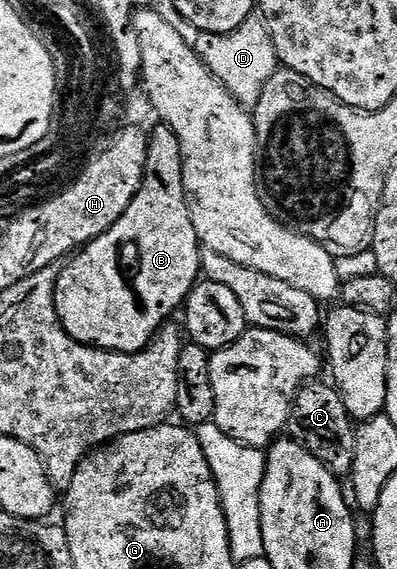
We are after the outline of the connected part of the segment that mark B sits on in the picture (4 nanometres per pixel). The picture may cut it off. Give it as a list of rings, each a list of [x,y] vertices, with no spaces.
[[[158,126],[150,128],[145,173],[129,209],[125,209],[123,216],[104,235],[88,243],[66,264],[68,267],[64,266],[59,272],[55,286],[59,320],[63,328],[86,347],[124,353],[146,350],[158,331],[172,318],[170,315],[186,304],[191,290],[201,279],[201,244],[197,229],[193,229],[191,204],[183,185],[181,145],[171,127]]]

